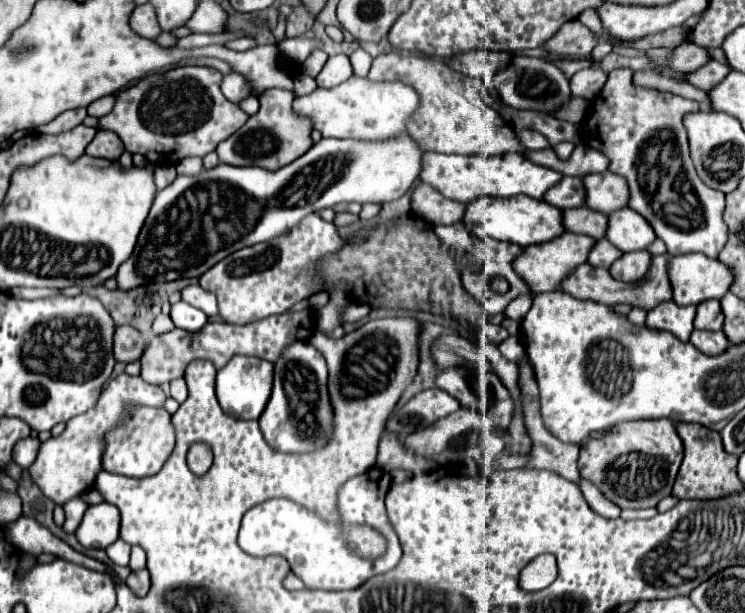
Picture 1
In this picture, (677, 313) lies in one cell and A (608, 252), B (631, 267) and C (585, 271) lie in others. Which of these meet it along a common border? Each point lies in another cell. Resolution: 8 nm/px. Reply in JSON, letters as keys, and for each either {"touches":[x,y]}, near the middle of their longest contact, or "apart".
{"A":"apart","B":"apart","C":{"touches":[659,304]}}

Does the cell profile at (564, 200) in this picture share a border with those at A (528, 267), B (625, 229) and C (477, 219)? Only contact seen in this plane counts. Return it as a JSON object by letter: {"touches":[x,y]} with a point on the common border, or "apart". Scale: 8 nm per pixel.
{"A":"apart","B":"apart","C":{"touches":[551,204]}}

